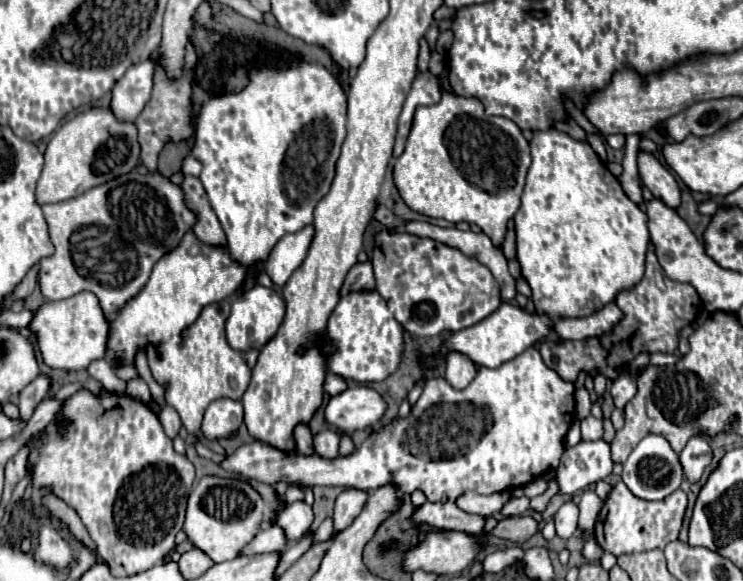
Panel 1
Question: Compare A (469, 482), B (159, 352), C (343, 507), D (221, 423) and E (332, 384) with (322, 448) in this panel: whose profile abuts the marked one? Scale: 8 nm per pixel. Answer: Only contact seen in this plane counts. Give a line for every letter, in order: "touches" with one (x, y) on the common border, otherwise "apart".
A: touches (324, 457)
B: apart
C: apart
D: apart
E: apart

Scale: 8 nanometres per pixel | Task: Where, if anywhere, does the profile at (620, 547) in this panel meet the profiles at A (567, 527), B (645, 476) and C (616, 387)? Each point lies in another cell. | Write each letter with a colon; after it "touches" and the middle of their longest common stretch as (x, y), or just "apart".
A: apart
B: touches (642, 497)
C: apart

